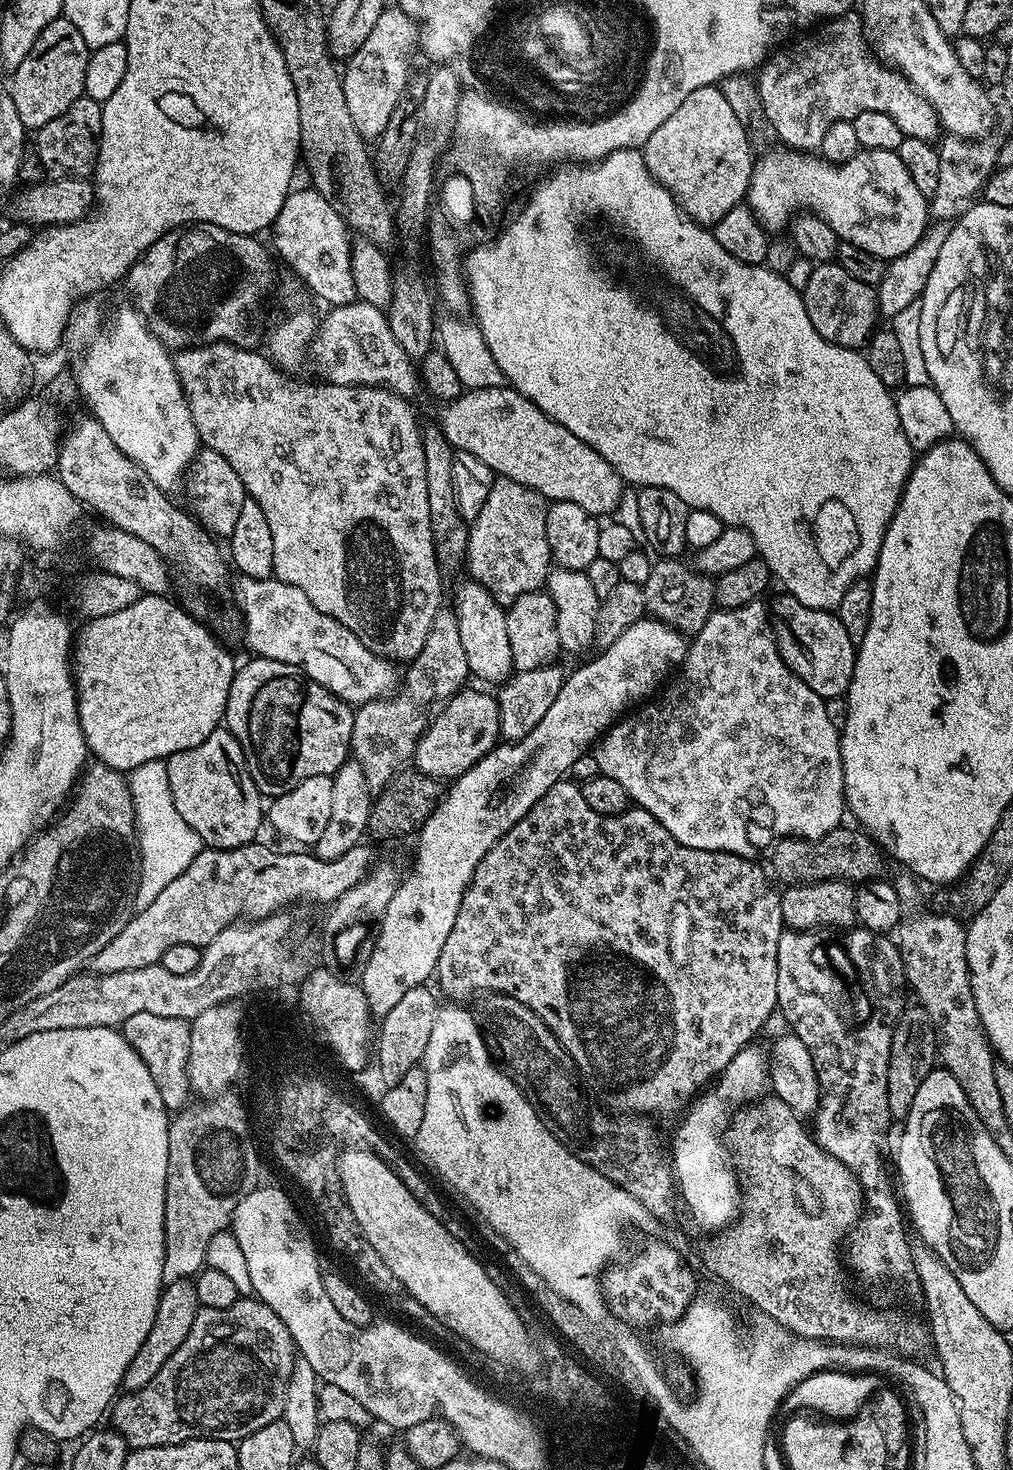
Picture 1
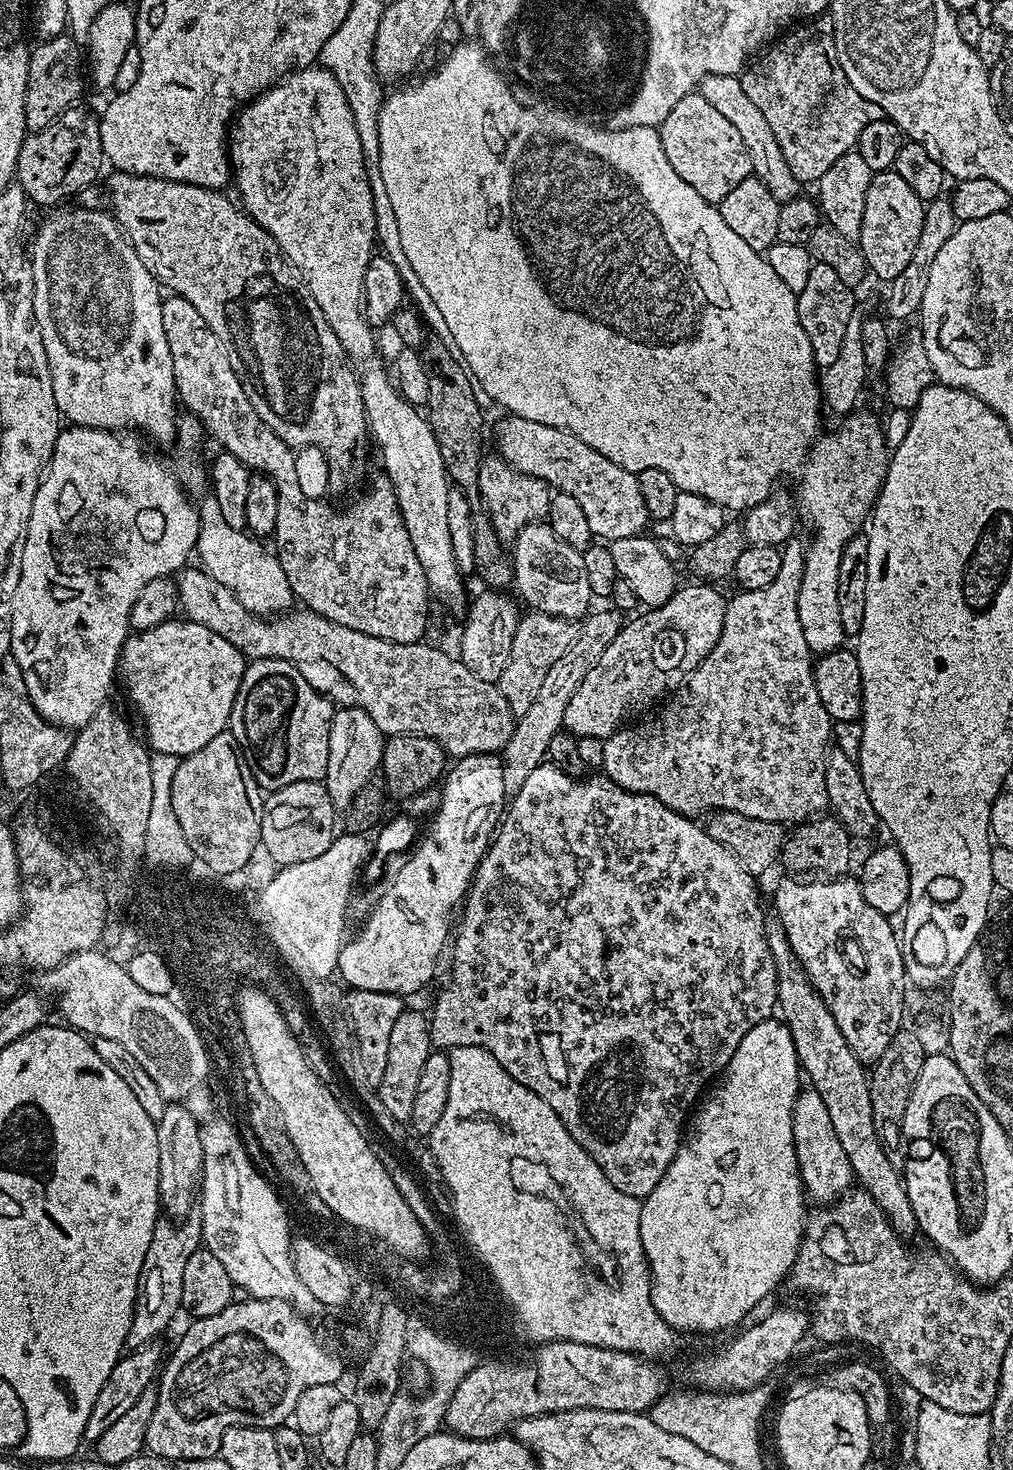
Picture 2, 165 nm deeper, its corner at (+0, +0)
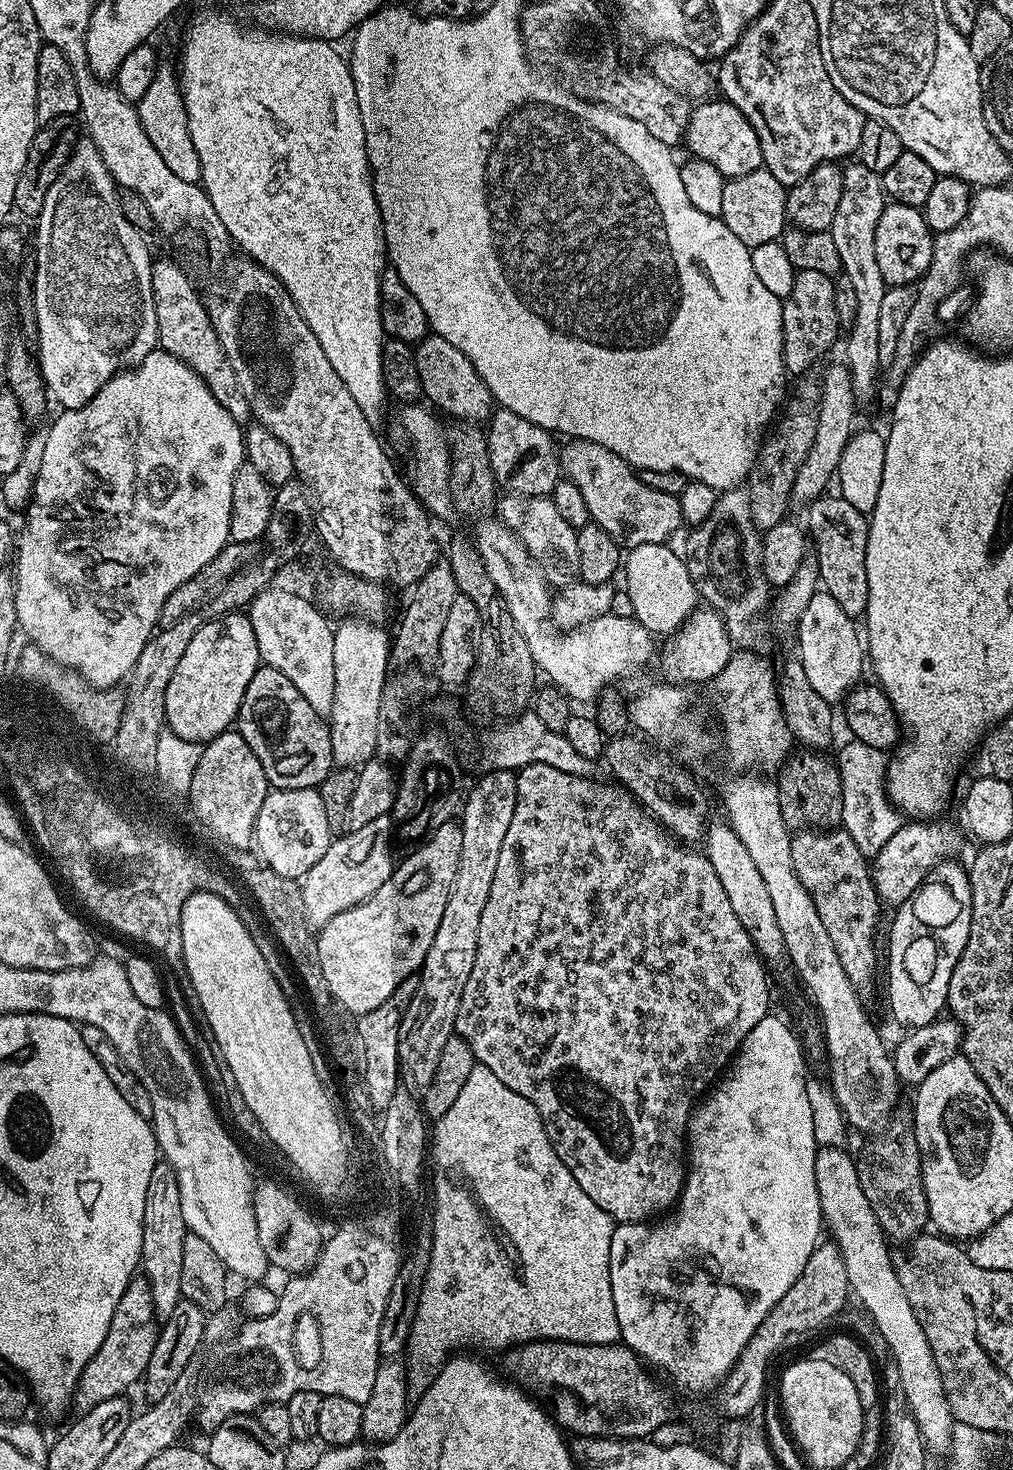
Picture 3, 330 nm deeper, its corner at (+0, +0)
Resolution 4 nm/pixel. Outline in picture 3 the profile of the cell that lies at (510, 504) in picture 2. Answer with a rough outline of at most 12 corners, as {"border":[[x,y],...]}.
{"border":[[497,407],[486,424],[497,485],[551,497],[553,433]]}

